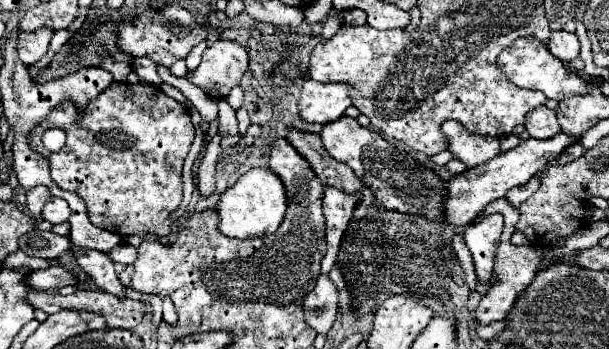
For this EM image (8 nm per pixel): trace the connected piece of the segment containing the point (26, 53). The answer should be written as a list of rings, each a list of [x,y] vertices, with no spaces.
[[[40,31],[38,35],[26,35],[22,33],[18,39],[18,57],[22,59],[22,63],[26,67],[34,65],[38,59],[42,59],[48,51],[50,39],[52,39],[52,31]]]

